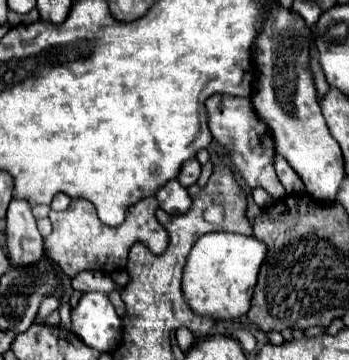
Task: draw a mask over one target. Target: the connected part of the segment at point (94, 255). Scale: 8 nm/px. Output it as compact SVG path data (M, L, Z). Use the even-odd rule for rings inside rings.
M85 198L71 200L71 206L63 212L51 212L49 220L53 222L53 232L45 238L45 256L61 266L61 270L73 278L83 270L101 270L105 274L115 274L127 264L129 250L135 242L143 242L149 248L155 248L155 254L161 254L167 248L167 232L155 218L157 200L143 198L127 210L127 218L121 226L105 226L97 218L95 206Z

